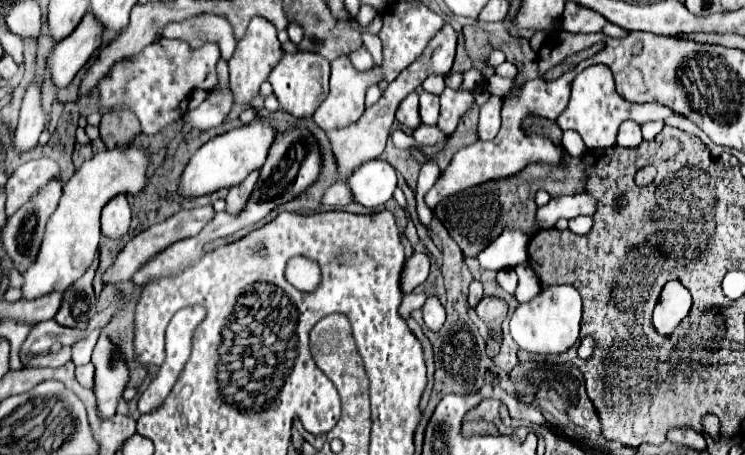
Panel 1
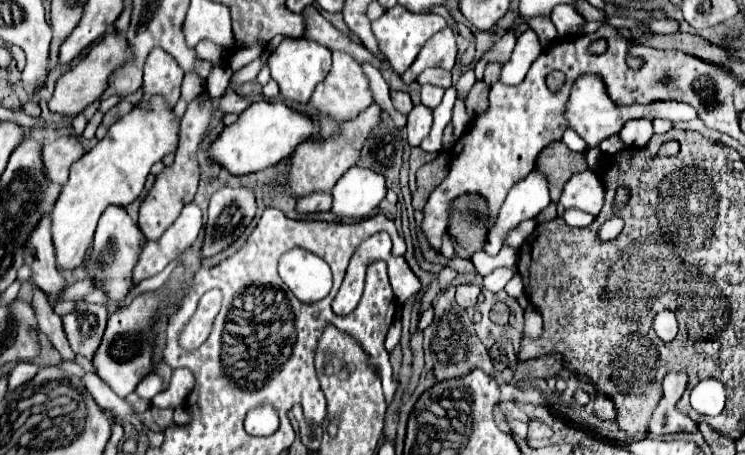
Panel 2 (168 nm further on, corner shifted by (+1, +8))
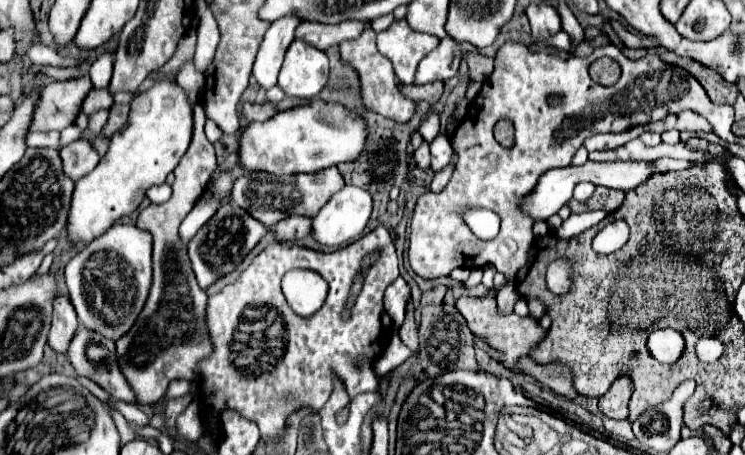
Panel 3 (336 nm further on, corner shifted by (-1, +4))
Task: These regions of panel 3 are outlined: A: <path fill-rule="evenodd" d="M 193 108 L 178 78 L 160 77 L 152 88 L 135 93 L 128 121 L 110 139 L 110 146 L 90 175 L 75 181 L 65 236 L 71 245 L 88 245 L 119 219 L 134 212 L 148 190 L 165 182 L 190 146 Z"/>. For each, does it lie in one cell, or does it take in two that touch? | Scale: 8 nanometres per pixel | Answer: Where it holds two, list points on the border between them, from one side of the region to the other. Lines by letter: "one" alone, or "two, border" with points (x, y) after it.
A: one

